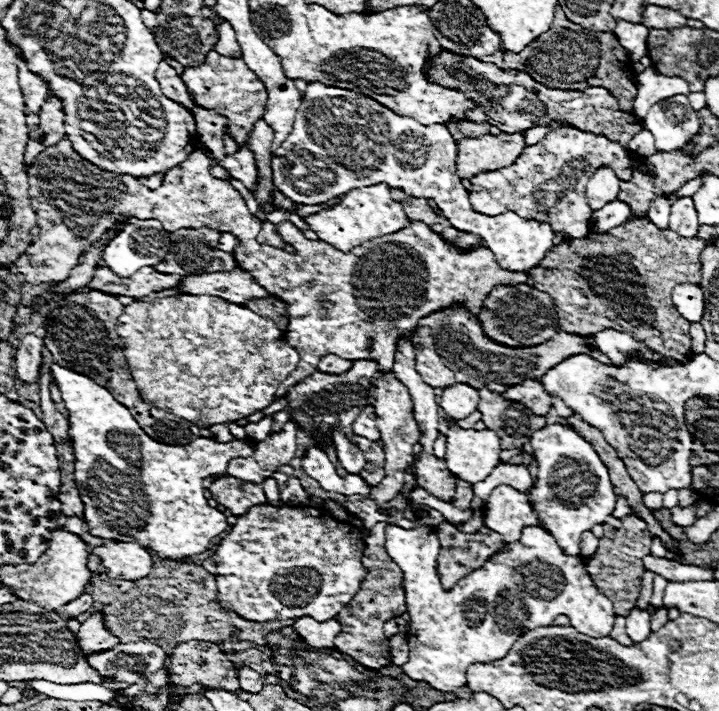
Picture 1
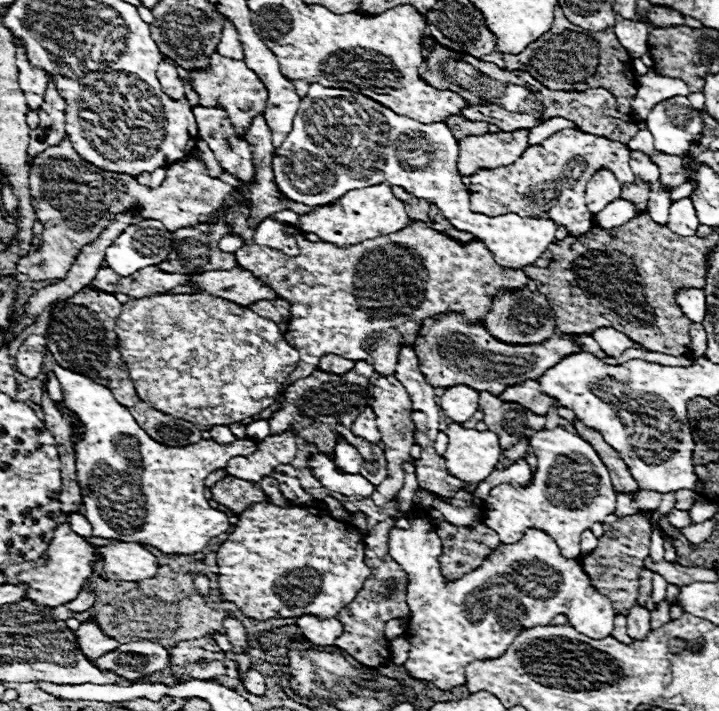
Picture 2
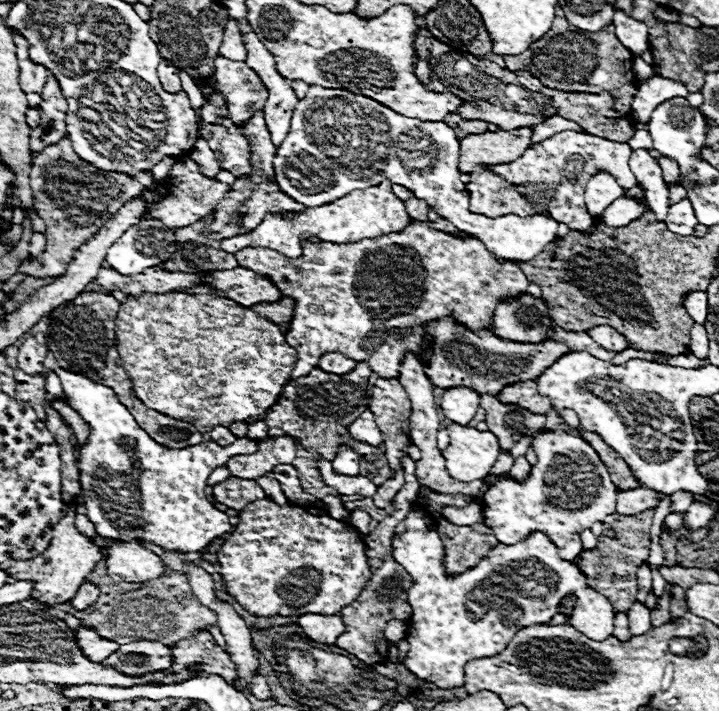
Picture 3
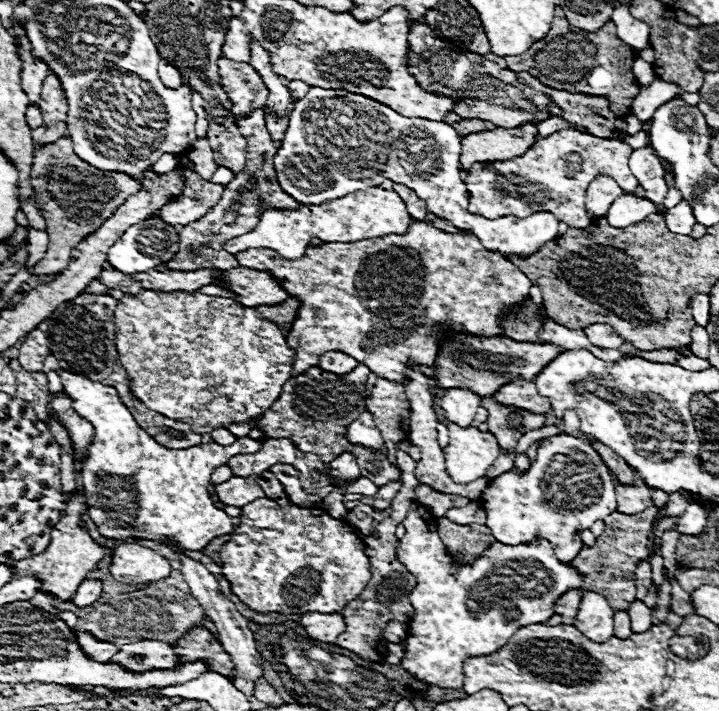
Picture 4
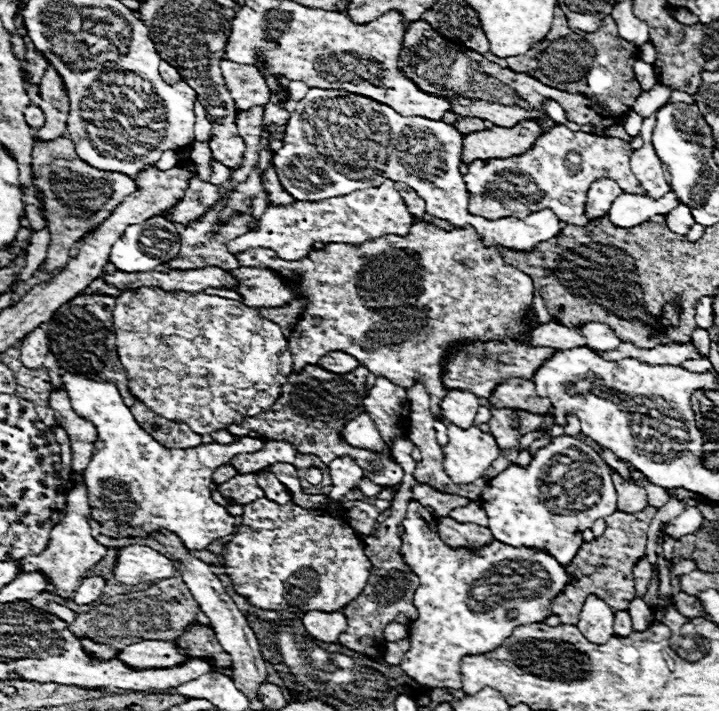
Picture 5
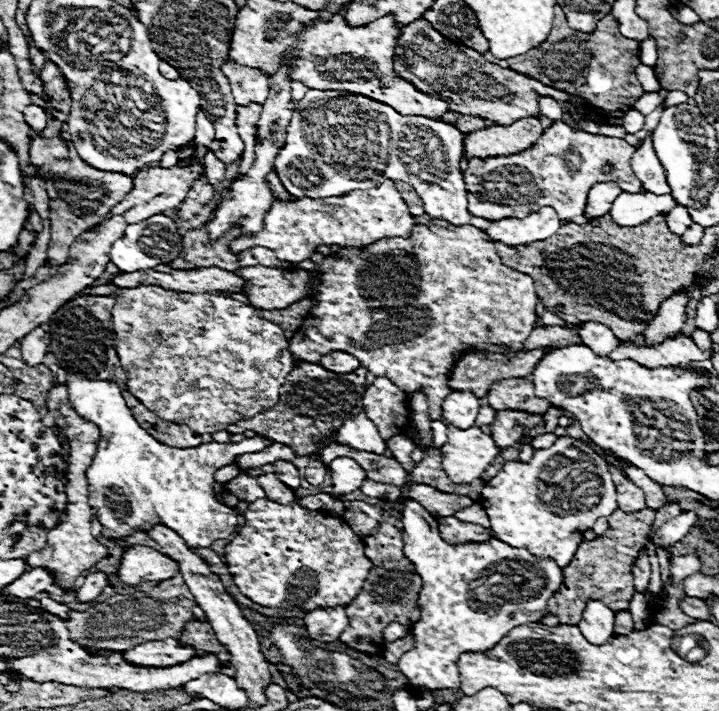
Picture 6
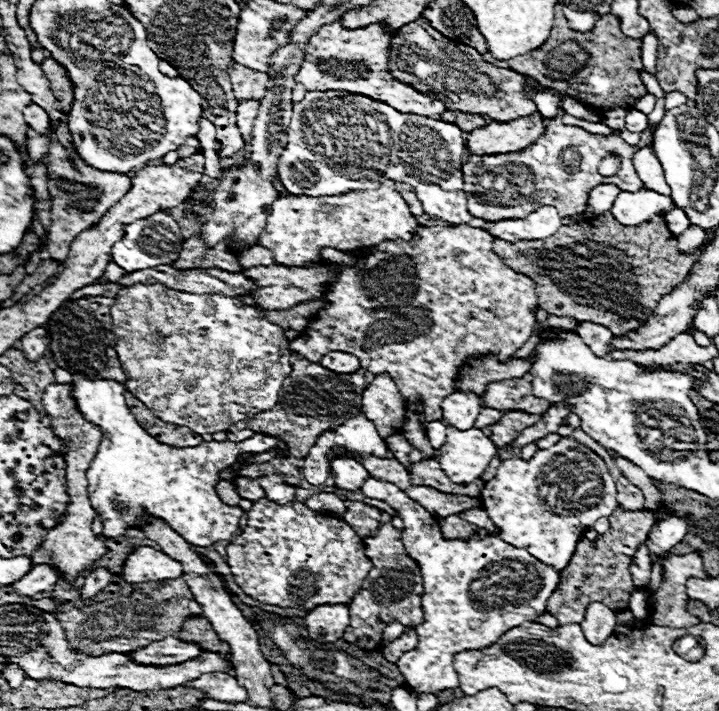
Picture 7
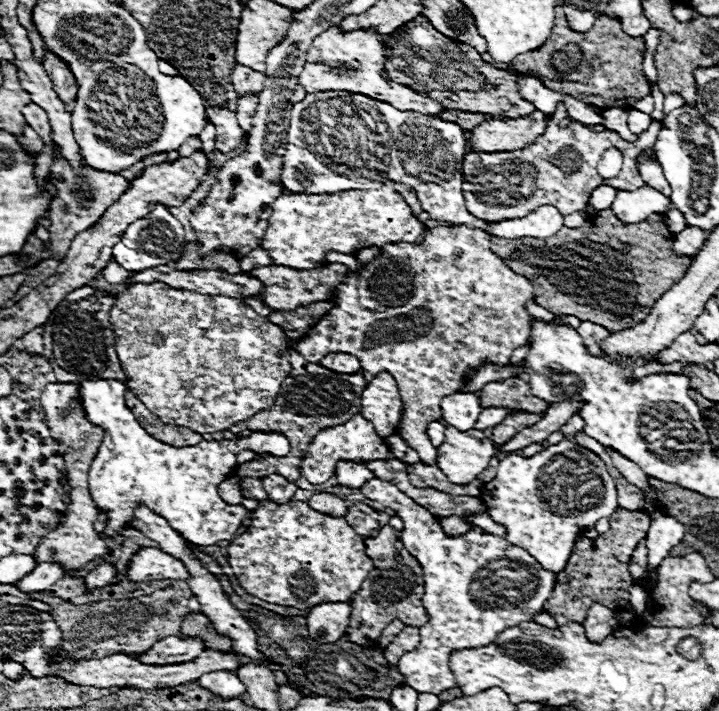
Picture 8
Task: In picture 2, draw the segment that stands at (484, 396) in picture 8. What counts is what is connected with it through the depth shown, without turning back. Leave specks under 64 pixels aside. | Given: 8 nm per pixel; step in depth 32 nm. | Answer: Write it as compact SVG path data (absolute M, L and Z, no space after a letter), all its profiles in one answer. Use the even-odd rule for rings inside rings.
M526 380L514 386L508 386L500 398L504 398L504 402L520 402L520 406L536 412L536 414L548 414L548 410L554 406L552 398L540 392L540 386L536 380Z

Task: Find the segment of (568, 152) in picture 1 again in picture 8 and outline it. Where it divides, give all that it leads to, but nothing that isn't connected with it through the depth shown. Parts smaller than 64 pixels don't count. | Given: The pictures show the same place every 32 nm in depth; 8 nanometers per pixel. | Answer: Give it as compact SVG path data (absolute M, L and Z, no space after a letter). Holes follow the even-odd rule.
M564 102L556 106L556 114L550 116L546 132L536 138L530 146L524 150L512 150L512 152L496 152L496 154L484 154L484 152L474 152L470 150L464 158L464 200L466 208L482 220L488 222L498 222L498 220L510 220L510 218L520 218L530 214L534 208L552 204L560 210L560 214L568 216L576 210L584 210L590 198L590 192L596 186L614 186L616 190L638 190L644 186L644 180L638 172L638 154L646 152L648 156L656 156L654 144L662 126L662 120L652 120L650 128L638 136L636 142L626 142L618 132L614 130L604 130L604 132L594 132L588 126L580 122L570 122L566 128L558 128L558 122L562 118L568 118L568 110ZM610 146L616 146L624 154L624 166L616 178L604 180L598 176L596 166L604 150ZM554 178L556 178L556 188L560 198L564 200L562 204L554 204Z

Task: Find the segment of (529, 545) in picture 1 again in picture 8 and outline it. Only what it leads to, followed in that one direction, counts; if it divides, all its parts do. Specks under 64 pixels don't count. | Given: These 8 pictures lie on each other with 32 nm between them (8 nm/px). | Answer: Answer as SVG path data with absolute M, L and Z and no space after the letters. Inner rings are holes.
M374 478L374 480L368 480L364 486L360 486L360 492L362 492L368 500L376 500L376 502L380 502L382 506L392 508L392 510L396 512L396 516L404 520L402 542L404 542L406 550L408 550L408 552L422 564L422 568L424 568L424 588L426 588L426 590L424 590L424 598L422 598L422 600L424 600L424 606L426 606L426 610L428 610L430 620L428 620L422 628L418 628L418 630L420 630L420 644L418 644L418 648L412 650L412 652L408 652L408 654L404 654L404 656L400 658L400 662L398 662L398 668L400 668L400 672L402 672L402 676L404 676L404 684L412 686L416 692L440 694L440 692L444 692L444 690L448 690L448 688L454 688L454 686L456 686L456 680L454 680L454 676L452 676L452 672L450 672L450 668L448 668L448 656L450 656L452 650L488 646L490 642L496 640L496 634L500 634L502 630L506 630L506 628L510 628L510 626L518 626L520 622L528 622L528 620L532 620L538 612L542 612L542 604L548 600L548 596L550 596L550 592L552 592L556 580L554 580L554 574L552 574L552 572L546 572L526 550L522 550L522 548L518 548L518 546L512 546L508 540L500 538L500 536L494 536L494 534L488 534L488 532L484 532L484 530L478 528L478 526L472 526L472 528L470 528L466 534L462 534L462 536L446 536L444 530L442 530L442 526L440 526L440 520L438 520L436 516L432 516L424 506L416 504L412 498L408 498L404 492L400 492L400 490L398 490L394 484L390 484L390 482L384 482L384 480ZM502 558L508 558L508 560L518 562L518 564L522 564L522 566L512 566L512 562L496 562L496 560L502 560ZM602 604L590 606L588 616L586 616L586 620L582 622L582 626L586 628L586 636L588 636L592 642L600 642L600 640L604 640L608 634L612 634L612 630L614 630L616 624L618 624L616 614L614 614L610 608L602 606Z

